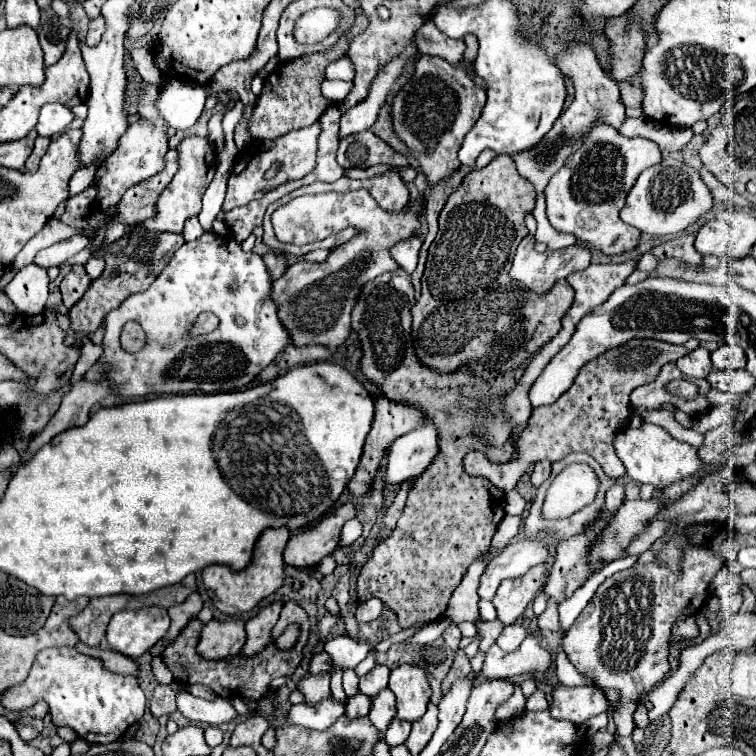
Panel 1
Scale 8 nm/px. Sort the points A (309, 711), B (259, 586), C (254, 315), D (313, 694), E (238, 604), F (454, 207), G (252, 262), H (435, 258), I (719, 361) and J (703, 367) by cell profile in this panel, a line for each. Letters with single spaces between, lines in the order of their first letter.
A
B E
C G
D
F H
I
J

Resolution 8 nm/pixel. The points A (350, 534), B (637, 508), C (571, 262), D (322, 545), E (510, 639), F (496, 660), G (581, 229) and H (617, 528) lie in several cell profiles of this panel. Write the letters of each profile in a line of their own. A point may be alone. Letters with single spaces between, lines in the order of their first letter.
A
B H
C
D
E
F
G

